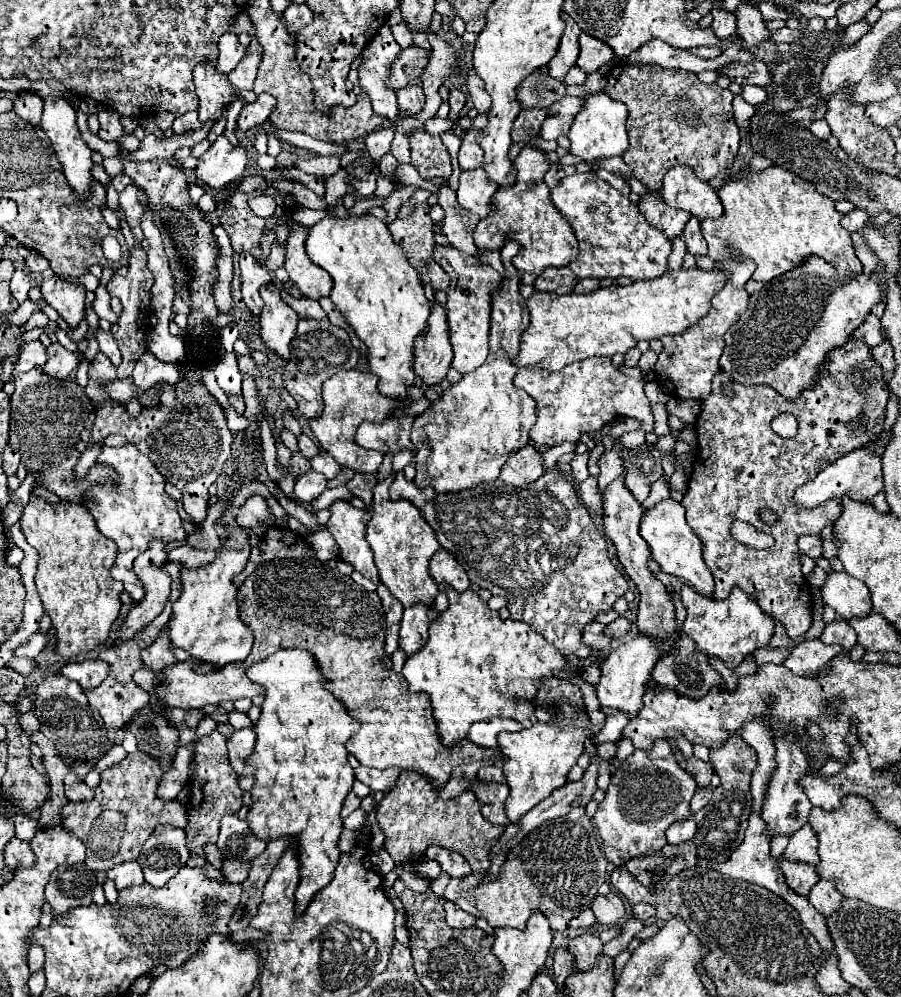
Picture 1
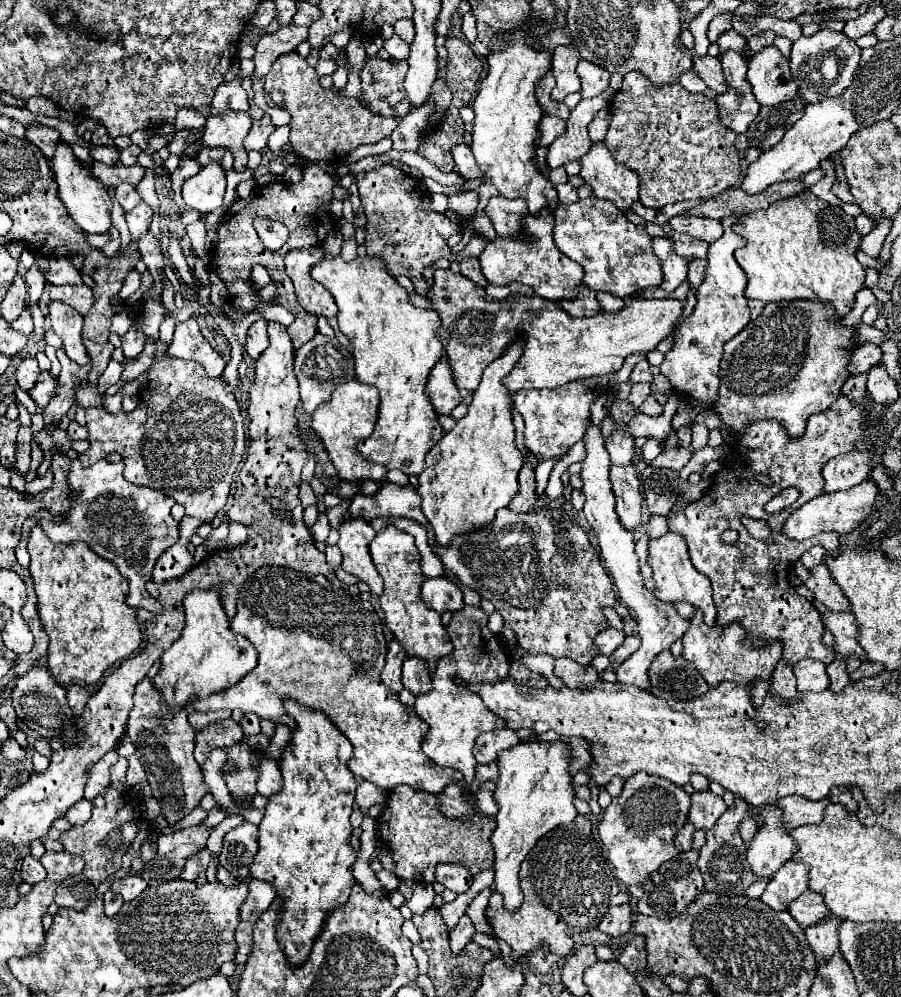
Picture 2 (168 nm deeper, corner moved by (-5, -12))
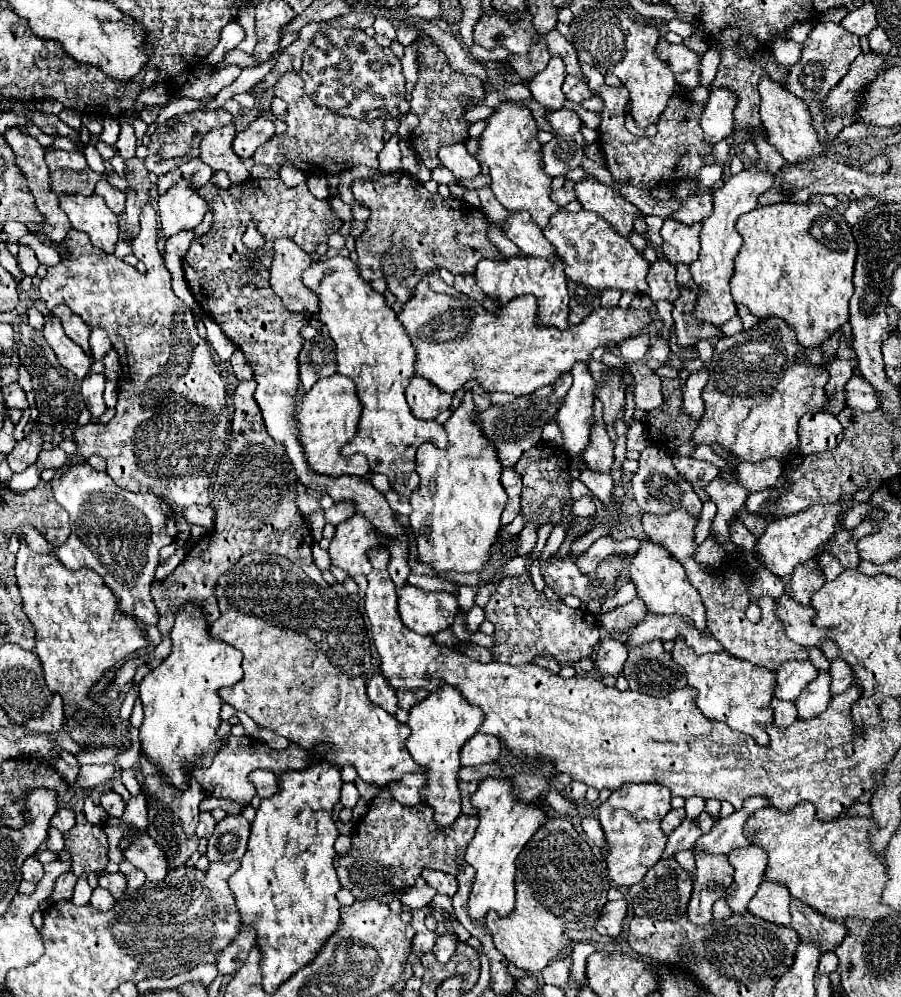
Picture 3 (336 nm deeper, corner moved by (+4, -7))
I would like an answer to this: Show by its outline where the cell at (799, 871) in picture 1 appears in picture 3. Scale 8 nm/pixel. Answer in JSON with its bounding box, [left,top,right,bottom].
[791,900,847,952]

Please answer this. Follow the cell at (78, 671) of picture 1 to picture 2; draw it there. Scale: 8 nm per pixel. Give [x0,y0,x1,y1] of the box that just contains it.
[66,683,90,713]

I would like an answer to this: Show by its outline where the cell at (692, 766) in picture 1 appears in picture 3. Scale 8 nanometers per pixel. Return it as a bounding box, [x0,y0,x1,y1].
[661,818,701,860]

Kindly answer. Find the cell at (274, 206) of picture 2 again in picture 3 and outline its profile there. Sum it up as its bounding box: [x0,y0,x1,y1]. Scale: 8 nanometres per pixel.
[183,180,411,588]

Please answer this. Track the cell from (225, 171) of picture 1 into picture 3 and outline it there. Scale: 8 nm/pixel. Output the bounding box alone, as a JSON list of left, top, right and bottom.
[159,180,209,238]

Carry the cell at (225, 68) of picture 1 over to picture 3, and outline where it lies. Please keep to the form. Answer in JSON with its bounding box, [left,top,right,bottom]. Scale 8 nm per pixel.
[143,110,233,176]

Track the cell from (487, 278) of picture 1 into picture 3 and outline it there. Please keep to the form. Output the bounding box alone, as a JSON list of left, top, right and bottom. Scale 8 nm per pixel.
[397,272,651,396]

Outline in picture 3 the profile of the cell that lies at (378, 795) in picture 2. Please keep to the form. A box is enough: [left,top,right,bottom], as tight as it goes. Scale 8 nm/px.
[339,784,359,808]

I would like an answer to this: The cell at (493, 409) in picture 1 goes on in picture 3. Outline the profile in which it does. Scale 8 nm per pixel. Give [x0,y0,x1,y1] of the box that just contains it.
[409,392,507,572]

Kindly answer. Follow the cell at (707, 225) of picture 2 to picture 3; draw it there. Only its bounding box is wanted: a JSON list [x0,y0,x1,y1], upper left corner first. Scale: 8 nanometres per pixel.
[661,218,701,268]

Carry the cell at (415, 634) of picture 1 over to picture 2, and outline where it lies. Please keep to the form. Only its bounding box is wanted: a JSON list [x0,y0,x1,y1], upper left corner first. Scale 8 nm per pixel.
[402,657,430,695]

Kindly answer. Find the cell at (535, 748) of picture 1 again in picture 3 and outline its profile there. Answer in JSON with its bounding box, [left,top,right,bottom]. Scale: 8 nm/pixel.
[463,778,547,924]

